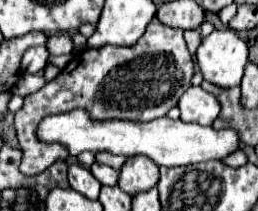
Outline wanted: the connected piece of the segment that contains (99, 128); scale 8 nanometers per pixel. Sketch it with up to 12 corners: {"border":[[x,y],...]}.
{"border":[[45,117],[37,135],[69,155],[147,155],[159,167],[225,159],[239,131],[169,117]]}

